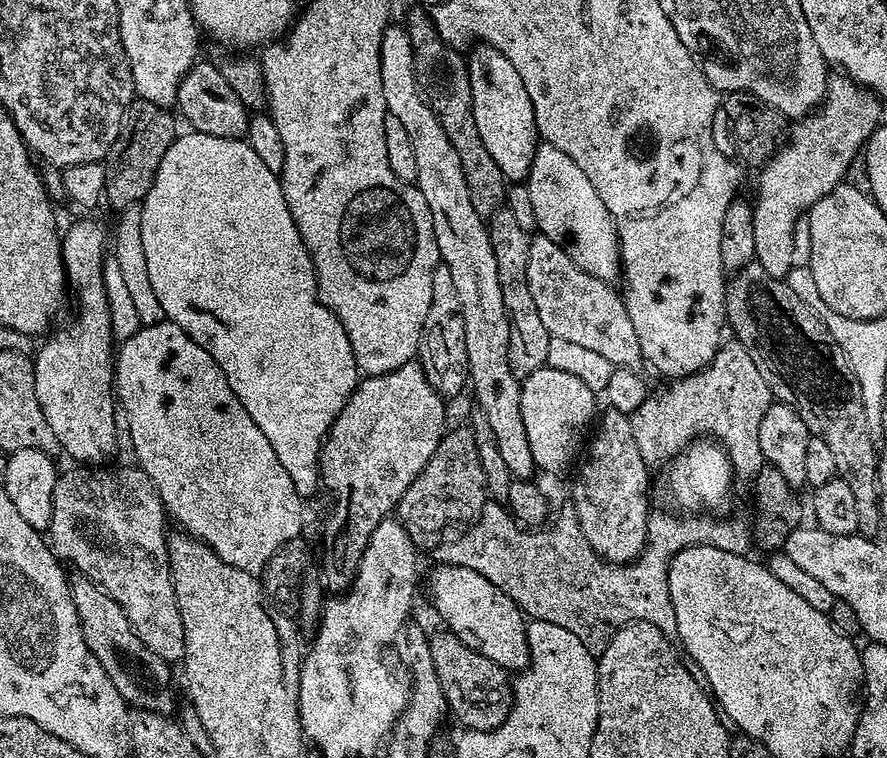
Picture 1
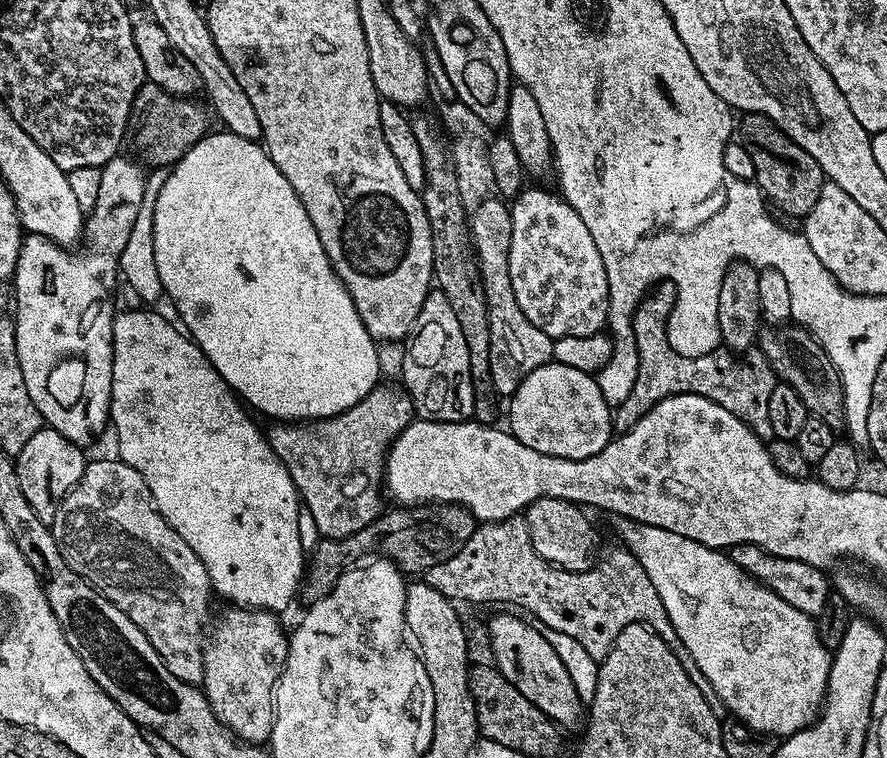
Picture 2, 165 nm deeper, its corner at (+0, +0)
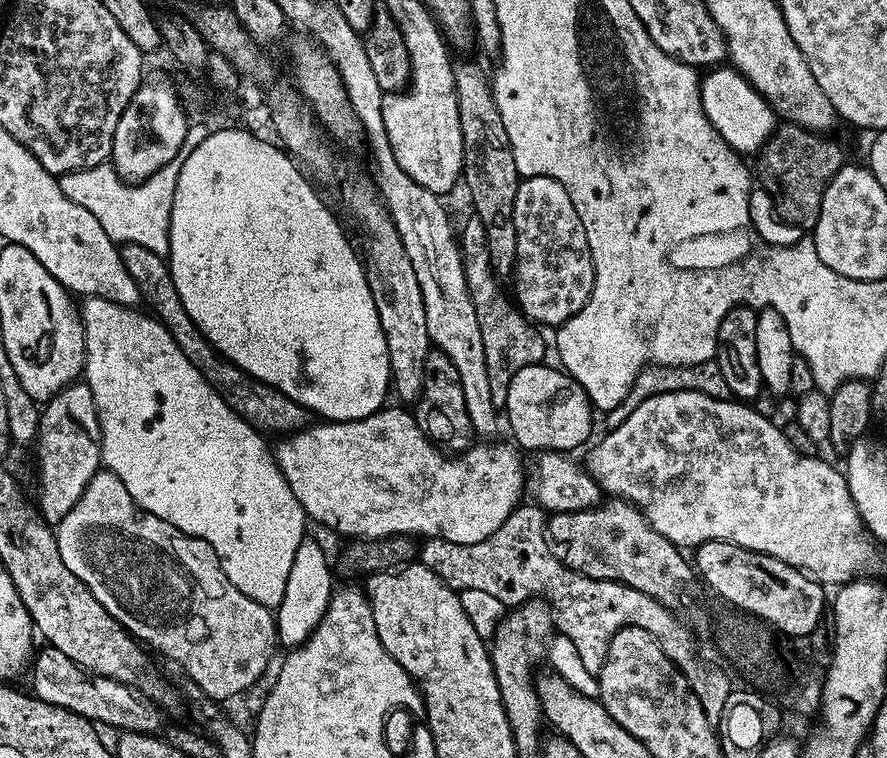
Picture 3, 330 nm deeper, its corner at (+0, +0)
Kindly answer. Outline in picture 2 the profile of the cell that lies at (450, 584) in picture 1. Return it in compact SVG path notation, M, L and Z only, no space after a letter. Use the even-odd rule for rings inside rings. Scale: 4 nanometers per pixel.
M500 610L488 624L488 644L492 647L494 666L542 714L546 714L558 726L581 723L580 707L582 701L574 681L566 666L562 666L562 658L554 651L554 646L546 642L543 631L531 619L512 610Z

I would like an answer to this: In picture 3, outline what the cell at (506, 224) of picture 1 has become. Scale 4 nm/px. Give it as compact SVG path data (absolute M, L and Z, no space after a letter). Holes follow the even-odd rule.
M475 214L469 215L464 229L462 227L459 229L458 243L460 257L464 260L466 286L470 290L470 298L474 302L474 314L478 314L478 326L482 329L482 346L486 346L486 374L490 374L490 395L494 398L494 406L500 410L503 409L506 402L506 394L510 394L510 382L514 378L514 374L518 374L518 370L522 370L522 366L539 364L545 359L544 340L540 337L541 329L520 311L509 293L508 297L500 289L501 281L490 266L490 246L486 244L486 230L482 228L482 222Z

